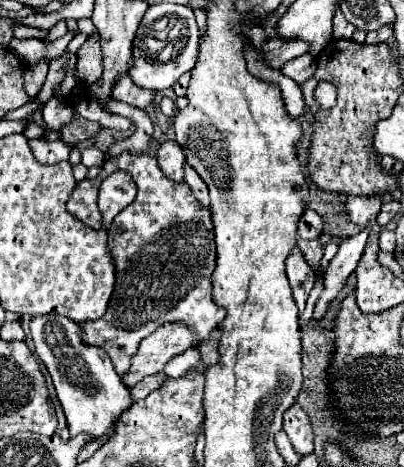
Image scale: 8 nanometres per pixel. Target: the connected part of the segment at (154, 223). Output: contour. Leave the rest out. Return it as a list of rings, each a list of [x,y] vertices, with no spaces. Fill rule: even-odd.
[[[122,153],[110,161],[104,163],[100,175],[96,179],[84,179],[76,185],[68,209],[74,213],[78,219],[86,221],[86,225],[100,229],[102,227],[102,213],[98,209],[98,189],[100,183],[114,171],[128,171],[138,187],[136,199],[122,209],[116,217],[114,223],[108,231],[108,245],[110,253],[114,253],[116,263],[118,263],[118,281],[114,289],[114,297],[110,299],[110,309],[106,311],[106,317],[100,317],[98,321],[86,321],[82,325],[84,329],[84,343],[102,347],[112,363],[116,373],[122,377],[126,373],[126,367],[130,367],[130,357],[136,353],[140,341],[150,335],[154,329],[158,329],[164,323],[178,323],[182,321],[188,325],[200,339],[206,339],[208,333],[220,325],[224,319],[226,311],[214,305],[210,297],[210,275],[214,271],[214,225],[210,221],[210,211],[200,205],[200,201],[190,193],[190,187],[186,183],[174,183],[164,177],[164,173],[158,169],[156,157],[154,155],[136,155],[136,153]]]

